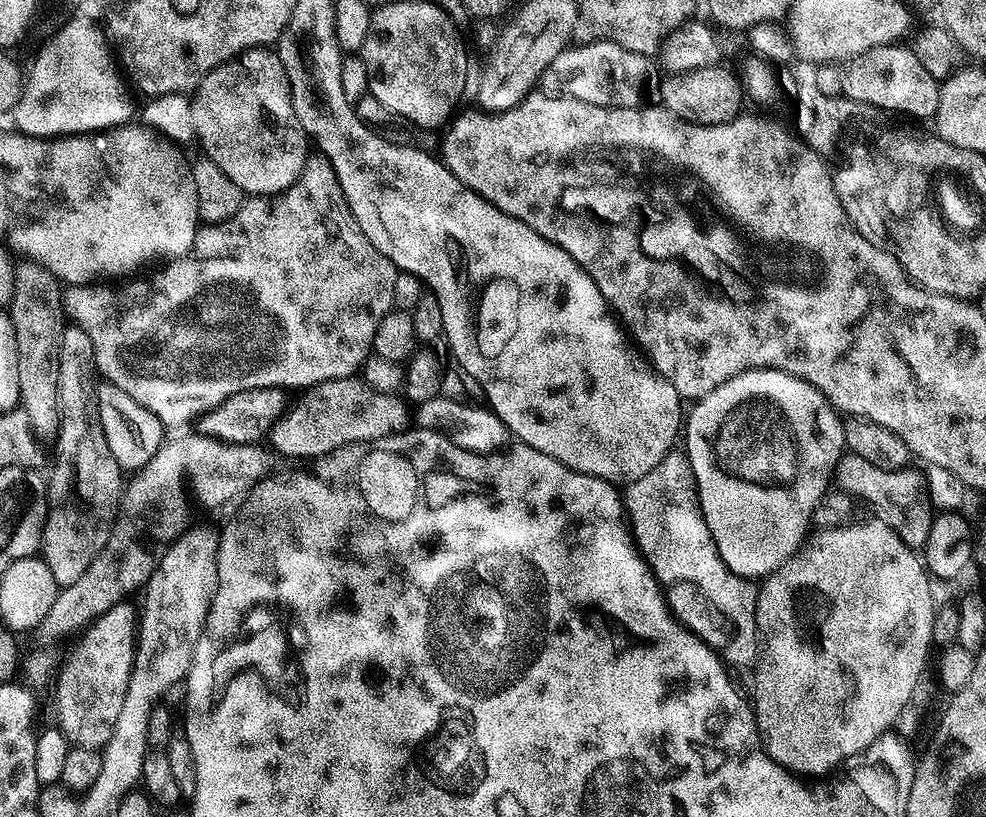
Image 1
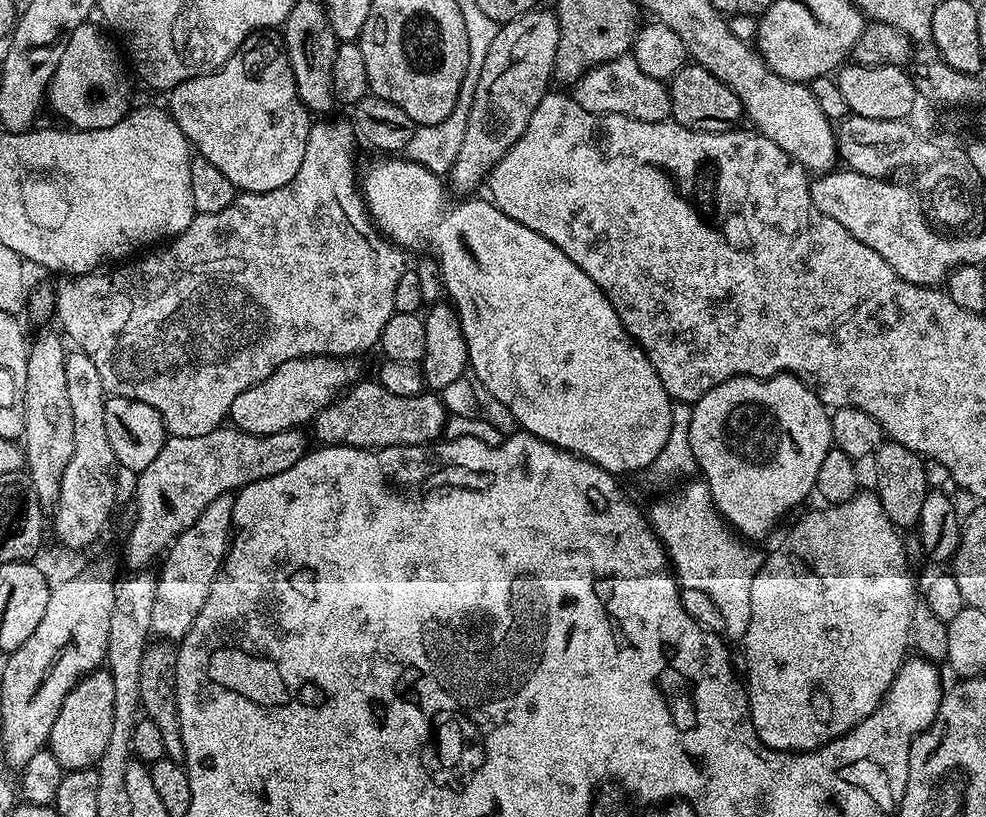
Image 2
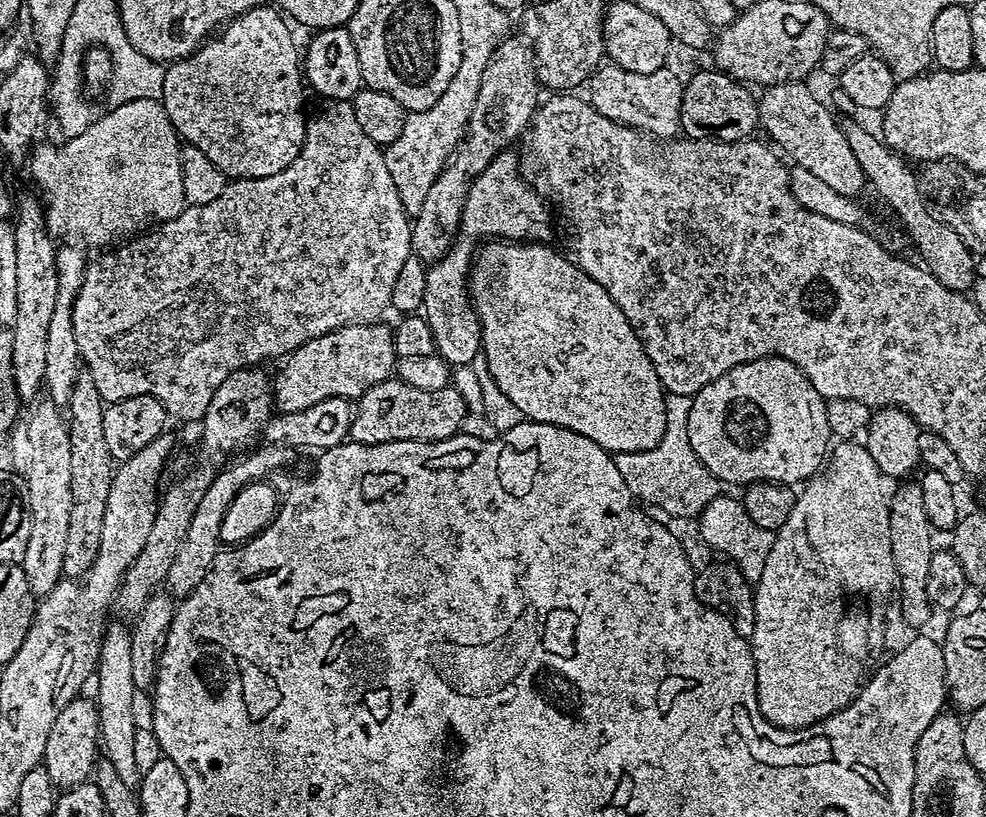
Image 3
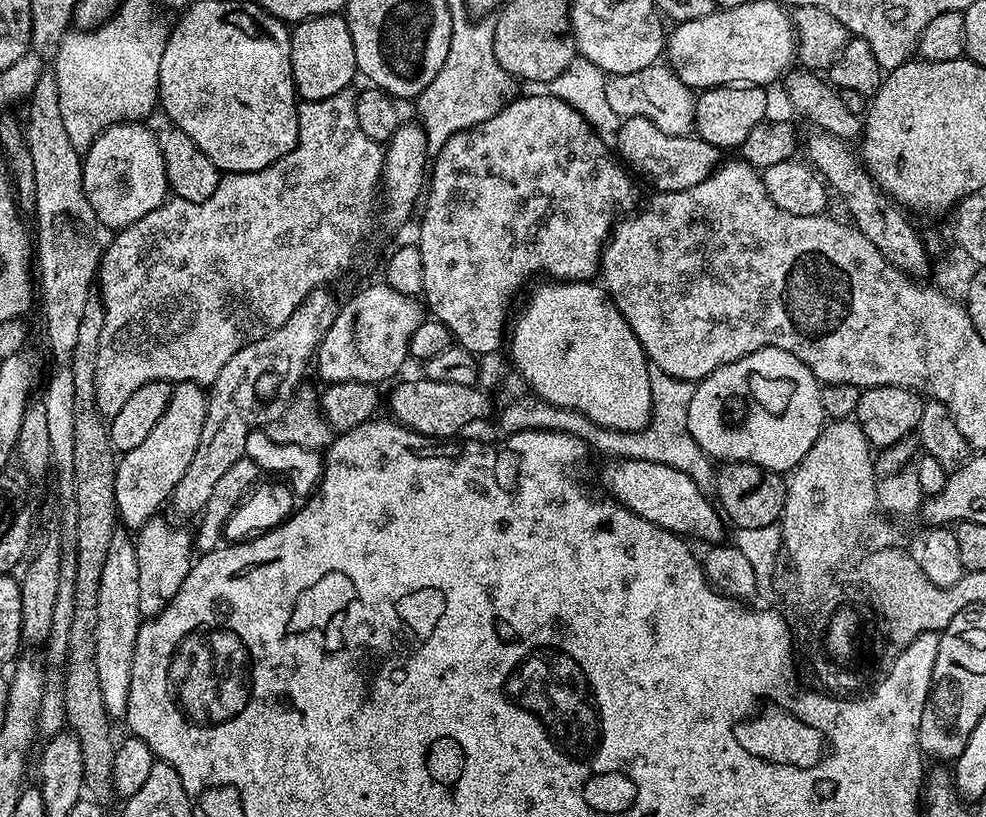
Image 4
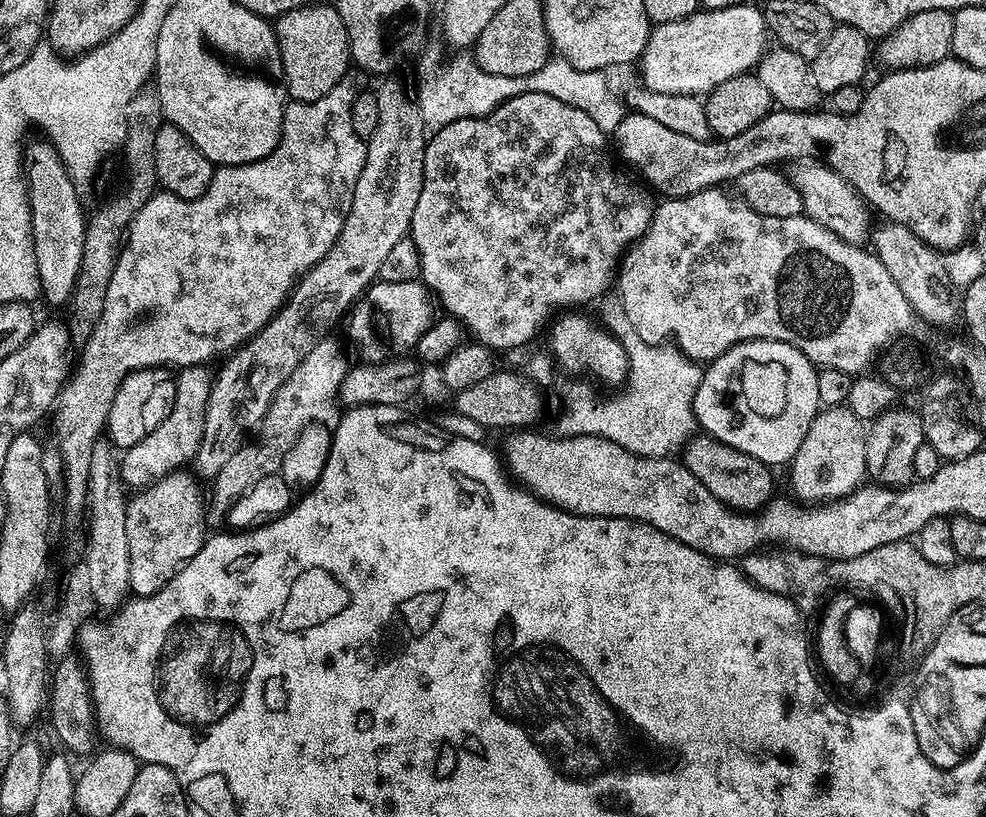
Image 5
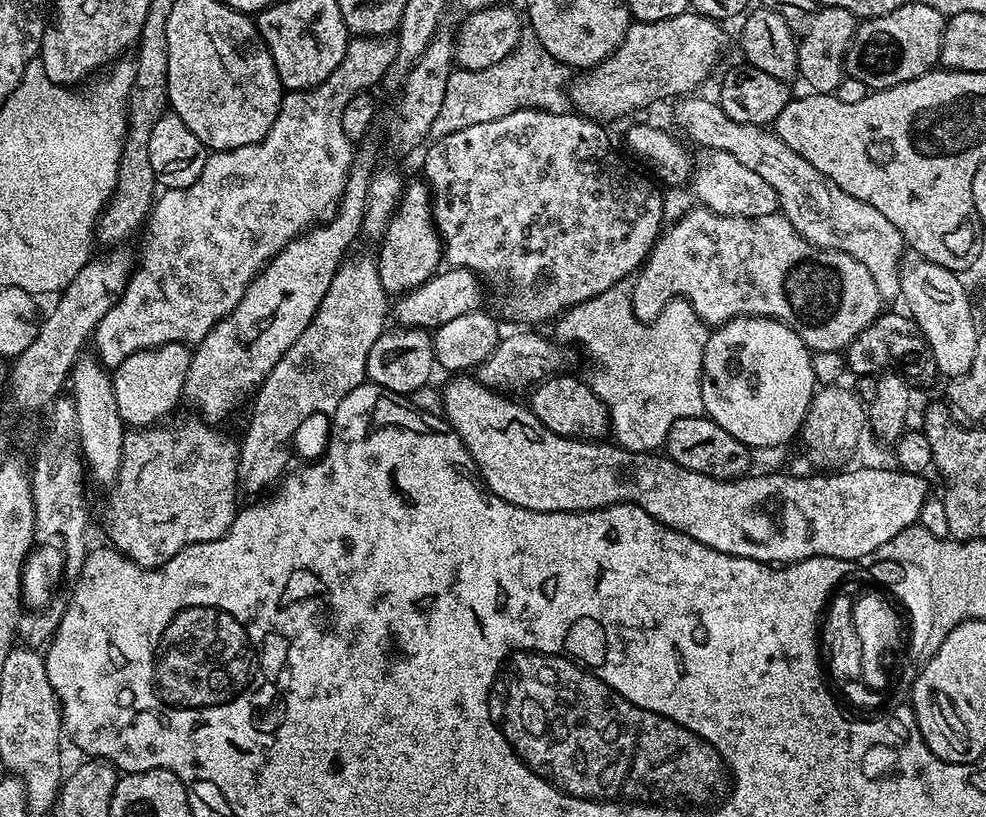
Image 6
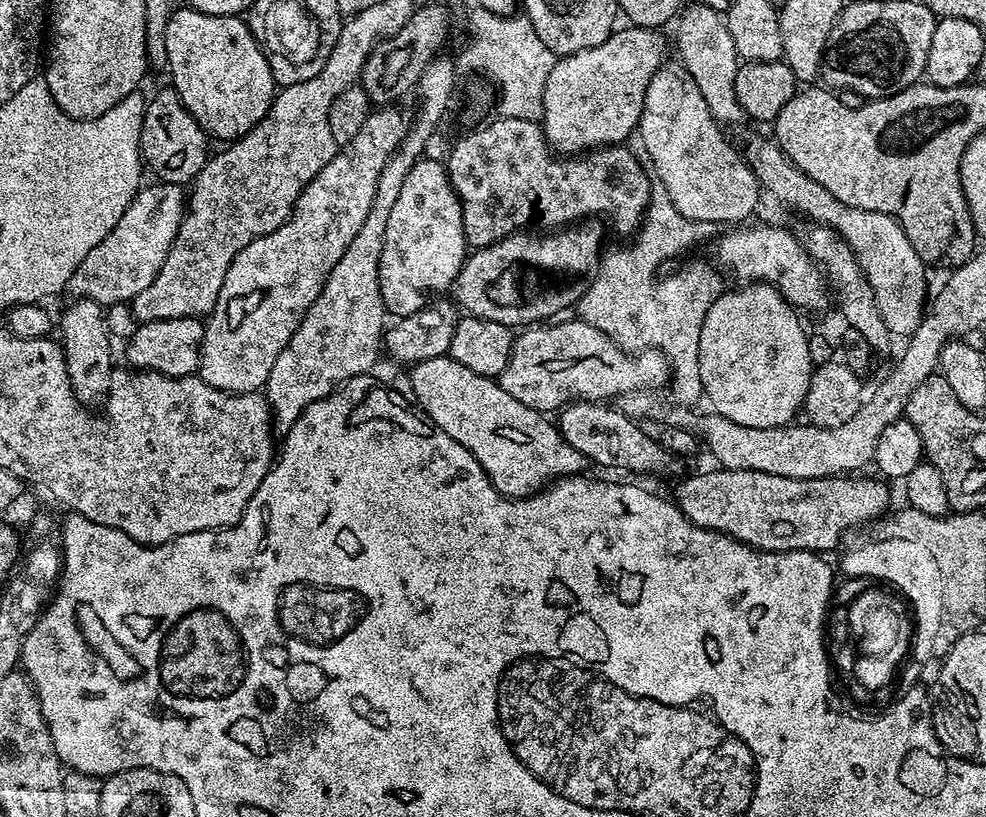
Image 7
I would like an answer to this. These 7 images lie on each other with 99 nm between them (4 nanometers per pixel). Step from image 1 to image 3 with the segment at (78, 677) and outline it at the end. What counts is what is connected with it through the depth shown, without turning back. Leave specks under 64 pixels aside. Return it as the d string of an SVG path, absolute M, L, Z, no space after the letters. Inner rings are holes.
M77 698L65 706L55 719L46 741L42 767L50 774L57 789L73 788L79 784L89 783L101 752L100 711L96 708L95 699Z

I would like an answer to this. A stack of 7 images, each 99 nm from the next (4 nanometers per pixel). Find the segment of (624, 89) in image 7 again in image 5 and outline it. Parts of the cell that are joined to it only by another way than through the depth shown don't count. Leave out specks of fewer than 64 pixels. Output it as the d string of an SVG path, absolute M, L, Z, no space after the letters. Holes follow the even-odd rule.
M738 2L726 10L697 10L692 15L655 25L638 67L643 87L650 92L703 97L730 78L751 73L766 51L763 11Z

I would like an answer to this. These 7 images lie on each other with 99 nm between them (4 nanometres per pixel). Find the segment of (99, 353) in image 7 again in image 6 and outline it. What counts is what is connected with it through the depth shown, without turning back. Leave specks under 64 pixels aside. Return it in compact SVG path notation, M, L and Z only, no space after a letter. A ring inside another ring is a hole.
M81 355L70 373L70 399L76 411L76 430L82 458L87 471L100 484L111 486L122 462L126 425L118 414L118 401L114 398L114 386L109 369L91 355Z

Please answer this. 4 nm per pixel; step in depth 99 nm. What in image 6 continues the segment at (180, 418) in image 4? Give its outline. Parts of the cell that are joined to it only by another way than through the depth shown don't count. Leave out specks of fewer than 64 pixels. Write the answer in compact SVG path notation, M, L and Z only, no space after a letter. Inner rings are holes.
M368 156L355 161L348 172L348 181L344 187L344 196L340 206L332 215L332 219L315 228L309 228L303 236L295 236L270 263L250 282L246 294L242 294L242 302L224 320L219 320L206 334L206 338L195 345L190 362L190 370L186 374L186 382L182 393L185 401L189 400L197 408L199 415L210 422L220 422L224 415L243 398L244 395L255 393L260 383L278 366L282 354L298 342L300 335L310 326L322 298L326 298L326 290L330 290L330 282L349 255L348 247L361 235L364 227L364 211L366 198L370 190L370 178L374 171L374 163Z

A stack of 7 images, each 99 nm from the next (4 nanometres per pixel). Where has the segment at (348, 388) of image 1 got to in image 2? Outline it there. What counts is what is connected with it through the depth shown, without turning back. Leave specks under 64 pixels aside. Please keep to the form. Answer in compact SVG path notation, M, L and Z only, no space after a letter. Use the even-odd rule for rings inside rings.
M375 379L366 380L353 384L316 415L314 429L321 445L375 450L431 444L441 439L446 409L439 395L428 390L418 396L390 394Z

